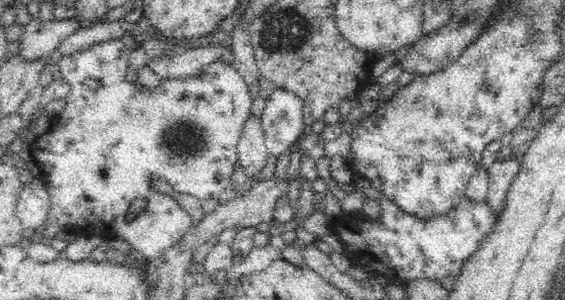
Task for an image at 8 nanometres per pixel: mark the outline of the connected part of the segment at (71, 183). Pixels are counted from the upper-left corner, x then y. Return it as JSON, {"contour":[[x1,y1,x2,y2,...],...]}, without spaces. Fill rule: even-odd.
{"contour":[[110,39,110,41,104,41,104,43,94,42,94,44,90,46,90,49,82,51,82,53,63,55,57,65,62,74,61,77,72,86,69,95,65,98,66,107,64,107,64,111,60,113,60,116,52,121,48,132,34,139,34,142,29,146,29,151,34,157,34,160,40,161,40,163,43,164,41,172,45,174,43,180,45,185,49,187,47,191,51,201,48,219,46,219,44,225,37,230,38,233,42,233,42,236,50,239,54,239,54,235,64,230,75,233,78,236,97,235,106,240,111,240,114,245,121,243,133,248,149,262,162,257,164,252,169,250,172,246,175,246,193,226,191,215,178,204,176,199,170,195,155,191,154,188,150,186,149,182,151,178,156,180,162,178,174,191,192,195,199,200,218,200,220,194,234,183,232,175,234,175,236,165,239,164,237,145,243,134,243,127,245,126,246,120,250,119,252,116,254,95,250,93,250,89,248,89,249,84,236,72,236,69,234,69,227,58,223,58,218,62,208,65,199,76,184,80,162,80,154,93,148,93,147,90,138,91,134,84,126,80,129,55,128,48,118,39],[88,77,100,82,100,87,96,90,89,89,84,84,84,80,88,79],[94,109,102,109,102,112,105,112,106,119,94,117]]}

